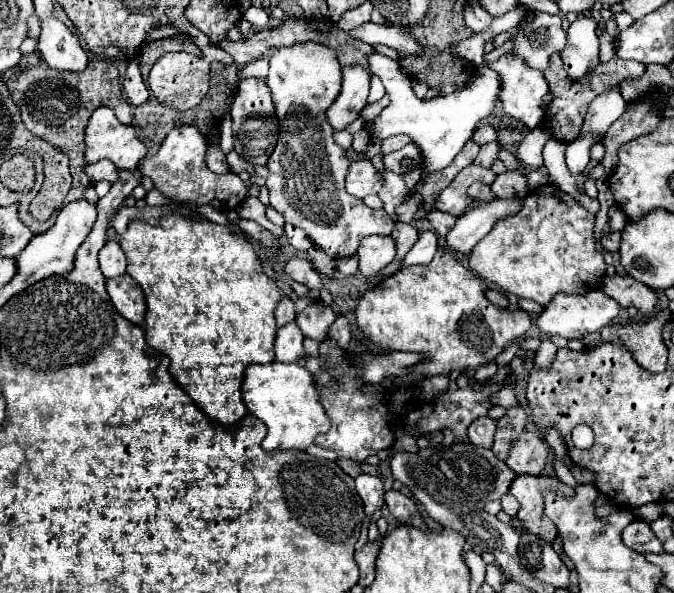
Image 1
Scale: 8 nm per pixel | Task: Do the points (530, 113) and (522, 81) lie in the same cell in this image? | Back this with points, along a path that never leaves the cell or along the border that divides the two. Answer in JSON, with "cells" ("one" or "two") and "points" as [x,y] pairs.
{"cells":"one","points":[[523,98]]}

